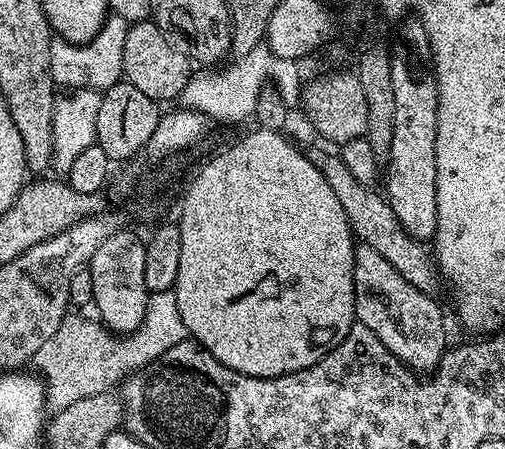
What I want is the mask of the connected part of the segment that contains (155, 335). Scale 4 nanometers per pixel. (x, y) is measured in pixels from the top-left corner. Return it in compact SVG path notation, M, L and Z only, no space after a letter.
M165 290L149 295L143 322L140 323L138 330L125 339L126 346L118 346L117 340L119 341L119 339L101 321L89 322L86 318L74 319L74 316L68 316L62 321L60 328L56 328L55 334L38 349L36 356L30 358L29 365L35 366L33 369L37 371L45 385L47 411L51 415L56 415L64 408L68 408L68 404L76 404L76 400L95 398L98 394L107 393L108 388L117 387L125 382L131 374L145 370L157 358L162 358L164 352L168 352L170 348L176 348L176 344L187 341L187 338L180 304L176 300L173 290Z

